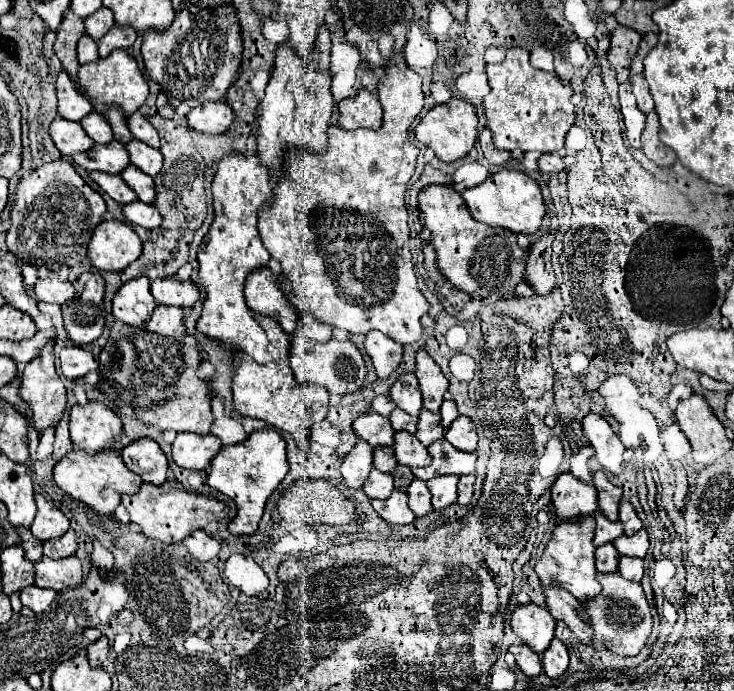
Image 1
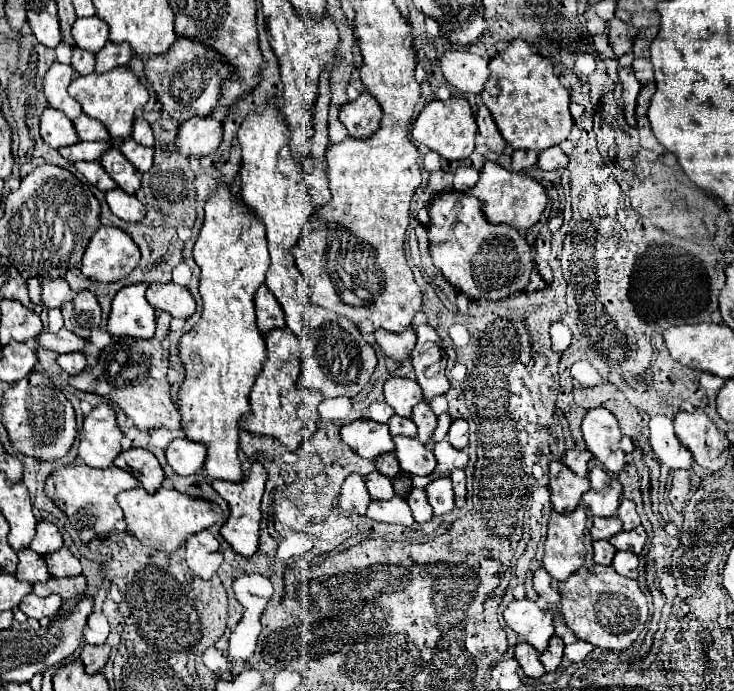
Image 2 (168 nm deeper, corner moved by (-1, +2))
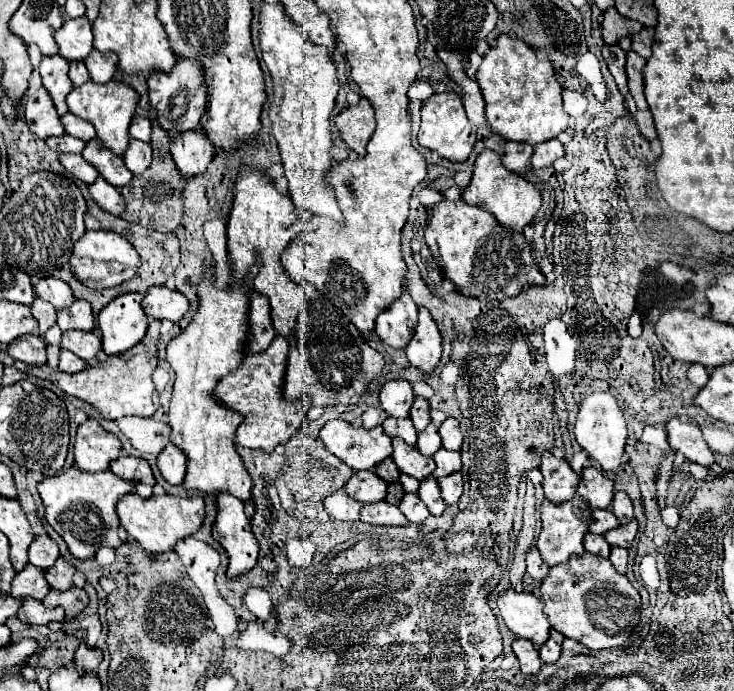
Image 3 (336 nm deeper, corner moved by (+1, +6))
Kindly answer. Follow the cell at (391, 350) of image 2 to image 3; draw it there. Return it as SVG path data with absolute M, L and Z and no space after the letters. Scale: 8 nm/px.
M404 287L400 299L394 301L386 311L382 311L382 315L378 315L374 333L386 345L394 349L404 349L406 343L410 341L410 335L414 335L416 317L418 307L414 305L414 301L408 295L408 289Z

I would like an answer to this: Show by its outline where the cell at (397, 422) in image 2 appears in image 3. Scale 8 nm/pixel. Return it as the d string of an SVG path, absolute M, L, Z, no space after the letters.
M388 417L382 423L384 431L388 437L400 437L404 439L408 445L416 445L416 429L412 425L410 419L398 419L398 417Z

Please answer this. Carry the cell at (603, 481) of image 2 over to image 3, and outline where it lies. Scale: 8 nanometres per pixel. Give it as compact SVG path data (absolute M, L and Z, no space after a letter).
M586 467L582 471L578 495L586 499L592 509L608 509L614 497L614 481L608 479L600 469Z

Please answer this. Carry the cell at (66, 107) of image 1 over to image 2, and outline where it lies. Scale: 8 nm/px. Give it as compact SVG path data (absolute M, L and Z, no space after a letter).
M58 61L52 63L52 67L44 77L44 95L52 107L60 109L62 113L66 113L68 119L74 121L82 111L80 103L76 103L66 91L72 79L74 79L74 69L70 65L62 65Z

